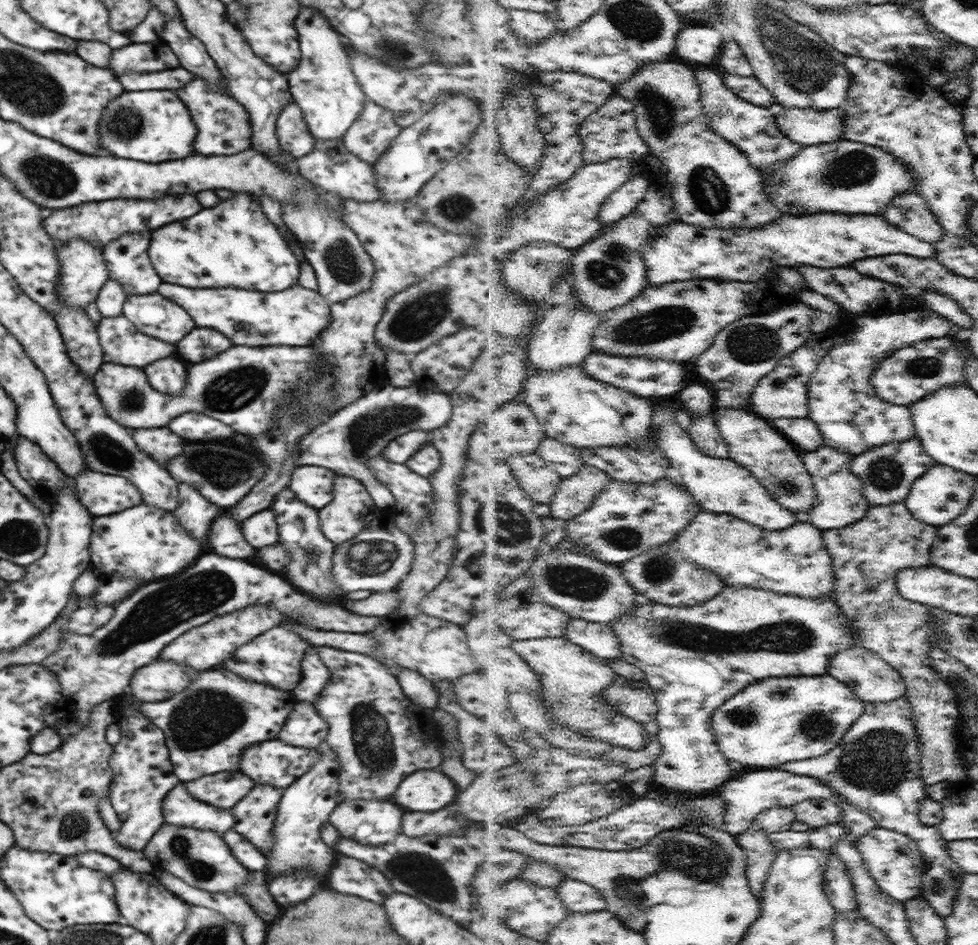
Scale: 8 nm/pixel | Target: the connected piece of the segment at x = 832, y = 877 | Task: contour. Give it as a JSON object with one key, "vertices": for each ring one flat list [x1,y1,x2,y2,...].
{"vertices":[[829,850,832,863,827,866,827,893,838,912,859,909,859,895,849,866]]}

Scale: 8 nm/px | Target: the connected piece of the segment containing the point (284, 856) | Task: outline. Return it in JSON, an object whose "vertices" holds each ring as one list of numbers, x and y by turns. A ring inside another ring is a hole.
{"vertices":[[330,748,321,751,320,758,312,765,308,773,297,780,281,796,273,829,274,846,266,857,268,864,266,873,270,878,293,870,311,870,316,876,324,876,329,872,337,853,332,847,328,847,321,839,321,826,329,822,332,811,341,801,340,763,336,753]]}

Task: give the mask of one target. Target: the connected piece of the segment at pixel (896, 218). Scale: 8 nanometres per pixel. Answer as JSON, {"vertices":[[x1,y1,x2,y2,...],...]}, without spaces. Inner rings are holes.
{"vertices":[[918,191,897,196,884,215,901,230,932,244,945,235,942,225,931,213,928,199]]}

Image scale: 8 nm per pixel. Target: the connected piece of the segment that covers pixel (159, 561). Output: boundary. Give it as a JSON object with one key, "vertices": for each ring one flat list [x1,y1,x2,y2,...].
{"vertices":[[144,502,117,514,93,517,91,527,91,562,107,577,132,577,144,583,161,580,180,573,203,553,201,542,189,535,173,513]]}

